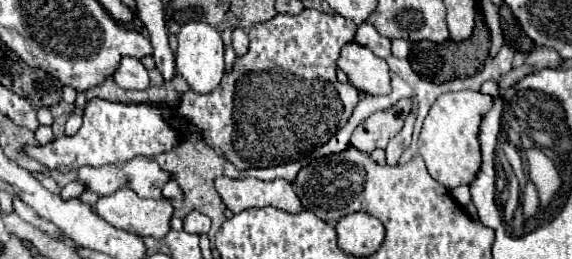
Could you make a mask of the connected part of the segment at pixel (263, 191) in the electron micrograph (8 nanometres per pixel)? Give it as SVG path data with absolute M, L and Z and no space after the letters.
M219 176L215 180L215 188L233 214L261 206L275 206L289 214L297 214L303 210L297 194L293 192L293 186L281 178L263 182L257 178L233 180L227 176Z

